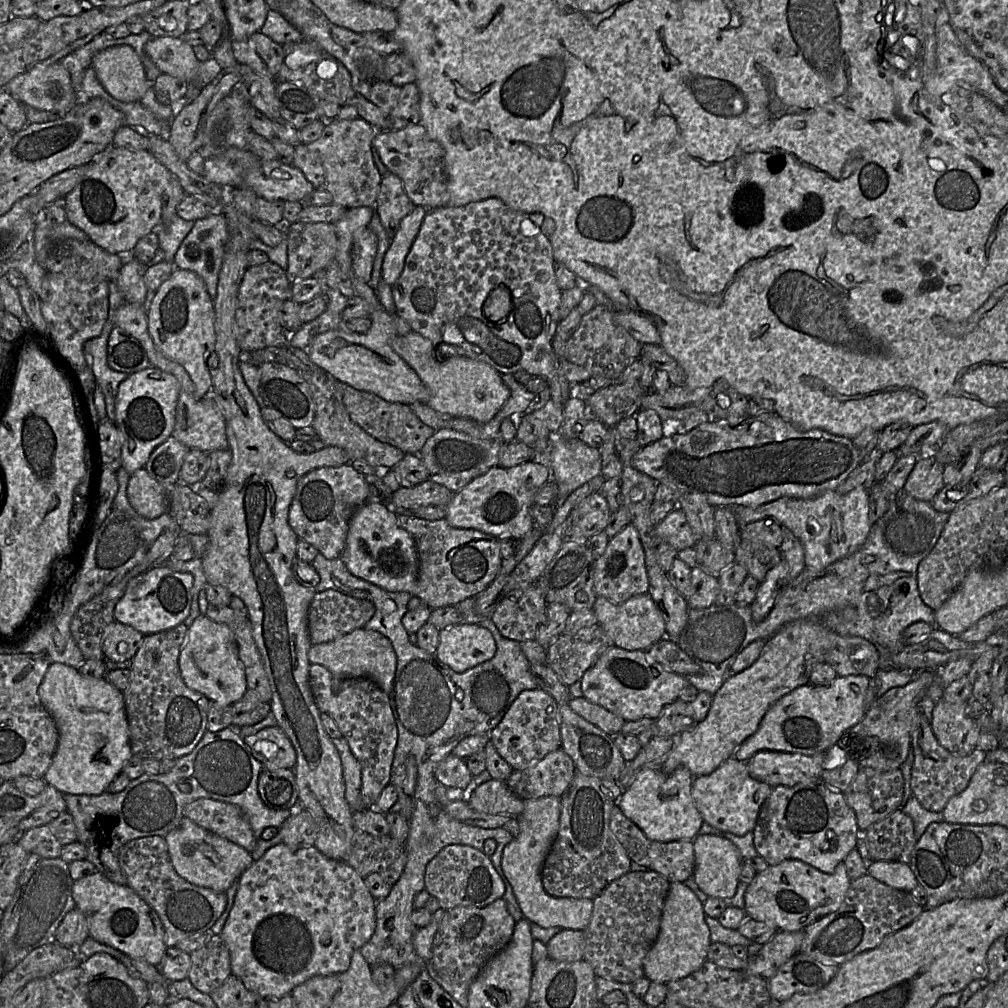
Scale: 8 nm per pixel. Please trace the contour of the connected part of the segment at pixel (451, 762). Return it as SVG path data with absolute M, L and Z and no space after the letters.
M448 755L435 769L434 776L439 784L452 790L471 790L472 779L465 760Z

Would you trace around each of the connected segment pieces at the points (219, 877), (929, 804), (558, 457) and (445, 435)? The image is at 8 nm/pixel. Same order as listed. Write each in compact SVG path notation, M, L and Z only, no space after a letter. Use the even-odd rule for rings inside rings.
M185 817L164 838L177 874L191 884L216 892L226 892L253 862L250 852L243 847L205 830Z
M918 704L918 722L912 734L912 747L914 762L911 771L911 790L912 794L918 799L920 804L927 810L942 812L947 802L953 796L961 793L969 784L971 777L976 772L980 764L985 761L986 752L975 749L970 754L960 756L949 752L945 749L935 737L931 727L931 722L919 710Z
M550 432L547 449L550 450L549 461L552 464L558 486L555 506L562 506L576 489L596 476L602 475L601 451L598 448L587 445L578 438L565 439L561 433Z
M441 429L426 441L420 450L420 458L425 463L429 473L429 480L445 486L455 493L463 489L475 478L498 467L499 451L504 442L497 439L477 439L470 435L452 429Z

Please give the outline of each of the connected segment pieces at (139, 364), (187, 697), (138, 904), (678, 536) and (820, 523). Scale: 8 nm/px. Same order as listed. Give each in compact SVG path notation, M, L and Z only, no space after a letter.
M114 326L110 333L107 362L113 370L127 374L133 374L151 366L139 340L119 326Z
M178 626L143 638L132 659L130 683L123 691L131 751L141 759L179 759L191 753L207 731L210 701L184 683L179 656L188 628Z
M96 872L75 880L72 896L76 908L84 914L89 936L94 940L154 966L163 961L167 949L163 924L157 913L130 887L116 884Z
M681 508L671 511L655 526L655 536L658 541L669 543L677 551L695 547L698 542Z
M861 487L844 495L836 490L828 490L811 499L782 497L755 507L732 506L731 509L740 525L766 518L777 521L802 543L806 567L812 570L822 570L850 556L866 541L871 529L869 494L869 490Z

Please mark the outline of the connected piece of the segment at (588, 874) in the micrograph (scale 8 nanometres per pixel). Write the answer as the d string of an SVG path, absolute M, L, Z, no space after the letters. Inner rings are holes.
M576 771L562 794L558 834L550 848L542 868L542 884L545 892L554 897L594 899L611 882L630 870L631 859L610 829L610 815L622 788L612 778L599 779Z

